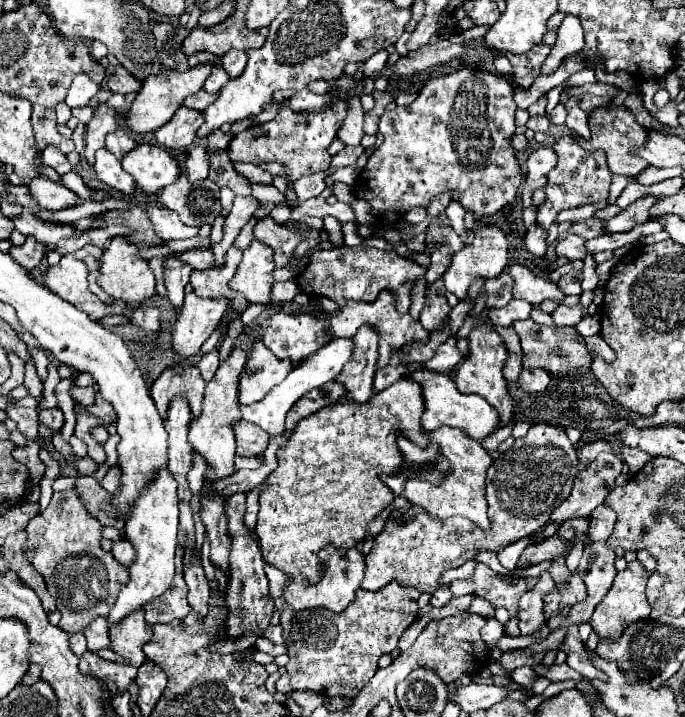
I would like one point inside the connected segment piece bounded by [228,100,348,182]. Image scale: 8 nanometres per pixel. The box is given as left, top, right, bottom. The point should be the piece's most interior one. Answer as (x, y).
(299, 141)

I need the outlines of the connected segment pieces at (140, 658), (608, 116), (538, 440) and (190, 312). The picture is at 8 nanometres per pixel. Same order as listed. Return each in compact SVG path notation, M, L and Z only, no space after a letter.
M132 610L128 618L110 624L110 638L114 652L128 658L134 666L140 666L146 658L142 648L152 638L152 626L146 624L144 610Z
M608 104L608 106L592 110L590 112L590 130L592 130L592 138L588 142L584 142L584 148L586 150L598 150L598 148L604 150L608 154L608 168L612 174L636 176L644 168L648 168L648 164L644 160L640 160L632 154L632 146L640 146L640 142L644 142L644 138L648 136L648 130L636 122L636 116L626 106Z
M546 422L532 424L528 434L520 440L514 440L512 448L498 454L488 470L488 516L492 518L492 530L480 530L478 526L470 526L466 520L450 518L448 522L440 522L438 518L432 518L426 510L414 504L408 514L402 512L406 518L402 526L388 520L384 530L374 538L374 546L366 556L366 574L362 580L362 588L380 590L390 582L398 582L400 586L416 588L420 594L422 592L434 594L438 586L442 586L440 580L446 570L458 568L464 562L474 560L484 550L500 552L518 538L536 534L548 522L548 514L552 514L552 510L556 510L556 506L560 506L568 498L576 474L578 474L578 454L566 436L566 430L562 426L552 426Z
M194 292L186 294L184 308L172 328L174 352L182 358L200 352L228 310L226 298L200 298Z

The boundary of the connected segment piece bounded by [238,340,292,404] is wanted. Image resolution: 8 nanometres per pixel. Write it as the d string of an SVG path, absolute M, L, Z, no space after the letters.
M256 340L244 372L240 374L238 400L240 404L260 402L276 384L280 384L292 370L288 360L276 358L262 340Z

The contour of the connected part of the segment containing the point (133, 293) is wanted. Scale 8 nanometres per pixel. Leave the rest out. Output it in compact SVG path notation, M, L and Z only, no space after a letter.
M116 236L112 238L108 250L104 250L102 254L102 276L98 278L98 284L102 286L102 290L116 298L116 300L124 300L128 302L132 308L144 304L148 298L152 298L154 292L154 274L148 266L148 262L144 258L138 256L140 248L128 238L128 236Z

